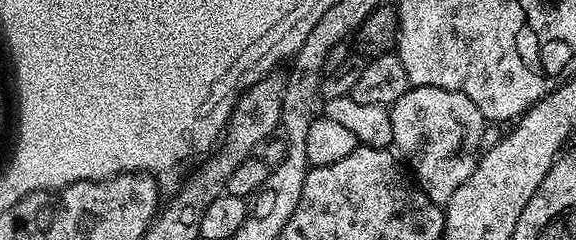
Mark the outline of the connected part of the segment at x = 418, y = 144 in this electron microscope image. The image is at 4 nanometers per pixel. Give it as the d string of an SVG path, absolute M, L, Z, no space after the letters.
M419 85L416 91L407 91L402 100L392 106L393 148L402 149L403 158L410 157L409 172L418 173L418 188L424 189L437 205L443 207L450 202L456 187L472 175L476 164L474 149L482 149L483 128L482 113L468 95L447 93L440 87Z

